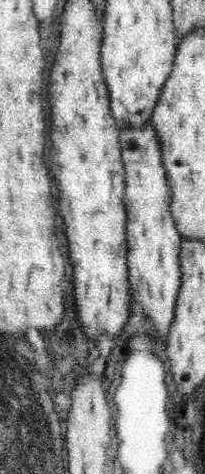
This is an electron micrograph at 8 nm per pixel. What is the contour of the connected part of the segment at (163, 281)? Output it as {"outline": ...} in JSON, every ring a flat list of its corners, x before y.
{"outline":[[152,121,140,127,123,127,119,140,125,169,126,257,130,288,133,298,143,307,151,323,168,340,181,290,179,253,182,238,171,215,171,187,161,159,161,143]]}

